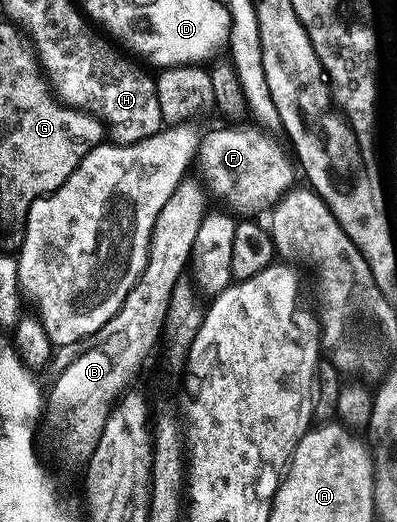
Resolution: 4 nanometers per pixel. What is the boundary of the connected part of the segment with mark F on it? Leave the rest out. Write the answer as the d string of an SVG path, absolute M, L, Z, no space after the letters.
M210 129L201 134L196 150L196 165L198 161L205 192L223 201L231 214L242 219L258 215L254 213L260 212L264 205L273 206L295 184L296 169L291 158L285 152L282 154L273 145L275 142L262 133L256 129Z

